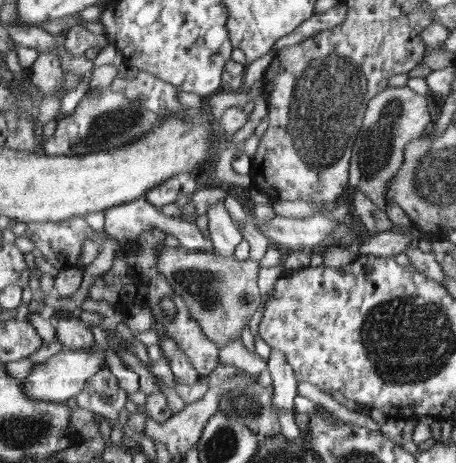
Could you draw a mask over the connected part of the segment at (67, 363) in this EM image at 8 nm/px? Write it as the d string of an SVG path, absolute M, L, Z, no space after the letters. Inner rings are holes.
M97 344L91 350L61 350L48 361L35 364L31 373L22 379L24 395L37 401L41 399L41 401L51 401L51 403L72 402L73 398L83 390L85 381L98 373L106 364L103 353Z

